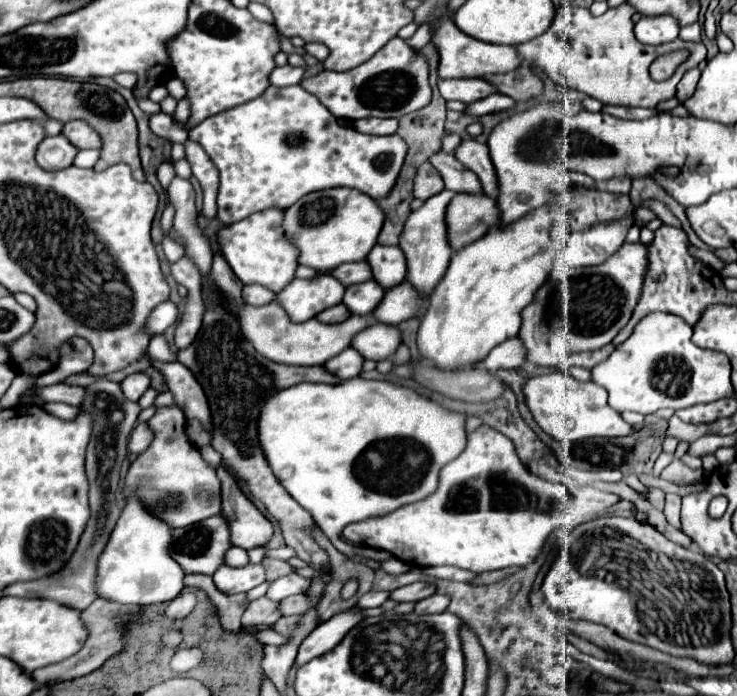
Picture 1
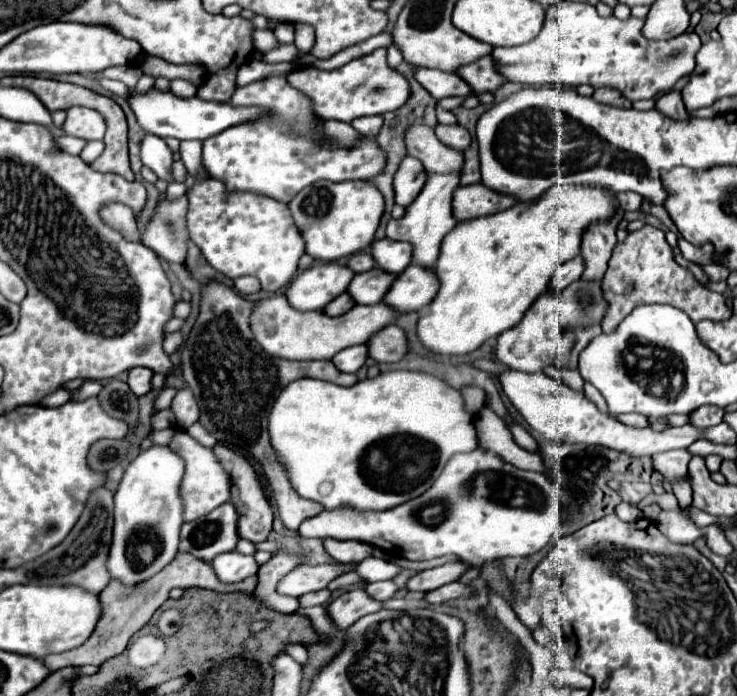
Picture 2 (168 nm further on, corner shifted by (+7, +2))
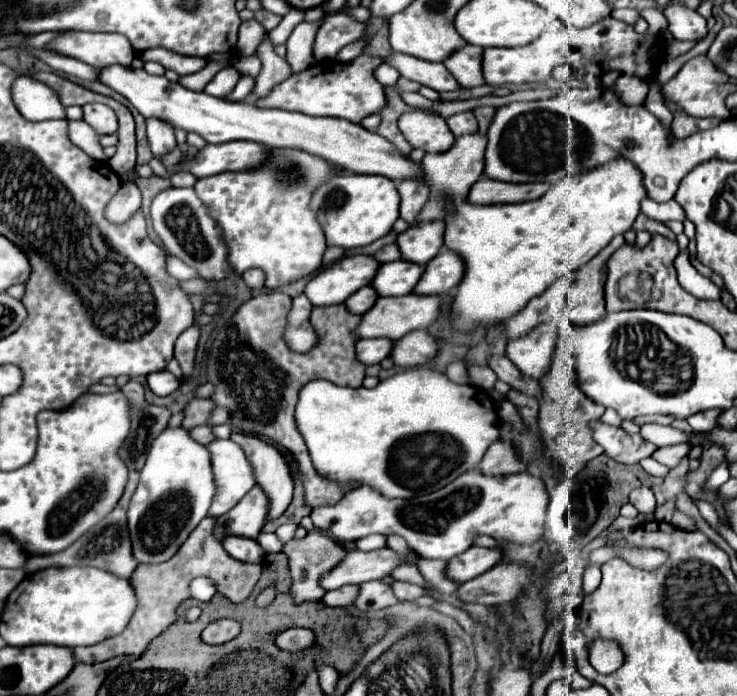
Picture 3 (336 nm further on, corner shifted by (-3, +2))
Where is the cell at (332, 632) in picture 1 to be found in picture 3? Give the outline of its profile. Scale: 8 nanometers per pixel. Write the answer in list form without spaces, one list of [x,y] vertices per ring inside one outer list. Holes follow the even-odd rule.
[[[366,581],[360,585],[358,601],[354,603],[360,611],[378,611],[396,603],[390,585],[384,581]]]

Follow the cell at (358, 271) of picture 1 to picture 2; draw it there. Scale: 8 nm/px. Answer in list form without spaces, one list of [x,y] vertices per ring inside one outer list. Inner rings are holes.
[[[356,253],[348,259],[346,263],[354,273],[364,273],[364,271],[370,271],[374,267],[374,261],[372,261],[372,255],[370,253]]]

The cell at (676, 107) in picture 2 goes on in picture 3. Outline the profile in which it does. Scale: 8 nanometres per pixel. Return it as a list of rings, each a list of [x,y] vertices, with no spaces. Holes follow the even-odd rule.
[[[684,111],[676,113],[674,121],[672,121],[672,133],[674,133],[674,137],[686,139],[686,137],[690,137],[696,133],[699,129],[696,121],[692,116],[686,115]]]

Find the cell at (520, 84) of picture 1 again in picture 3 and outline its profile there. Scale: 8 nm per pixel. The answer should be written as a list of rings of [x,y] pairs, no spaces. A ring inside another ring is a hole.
[[[464,45],[444,59],[446,69],[462,87],[484,85],[482,79],[482,49],[478,45]]]

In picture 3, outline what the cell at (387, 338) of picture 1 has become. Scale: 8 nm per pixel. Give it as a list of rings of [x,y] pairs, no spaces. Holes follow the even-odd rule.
[[[414,331],[394,343],[390,357],[400,367],[418,367],[434,359],[438,353],[438,343],[428,331]]]

